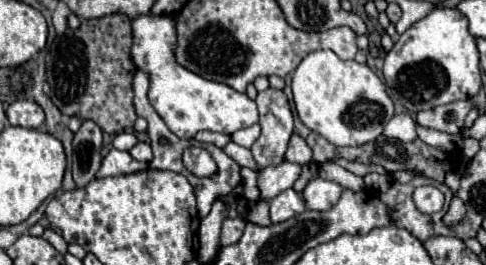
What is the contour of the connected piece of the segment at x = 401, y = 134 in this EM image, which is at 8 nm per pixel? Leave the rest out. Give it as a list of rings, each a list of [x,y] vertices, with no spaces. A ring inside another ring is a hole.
[[[409,114],[393,116],[393,118],[389,120],[389,124],[385,126],[383,134],[385,134],[387,138],[395,138],[395,140],[401,140],[401,142],[415,140],[415,138],[417,138],[415,120],[411,120],[411,116],[409,116]]]

